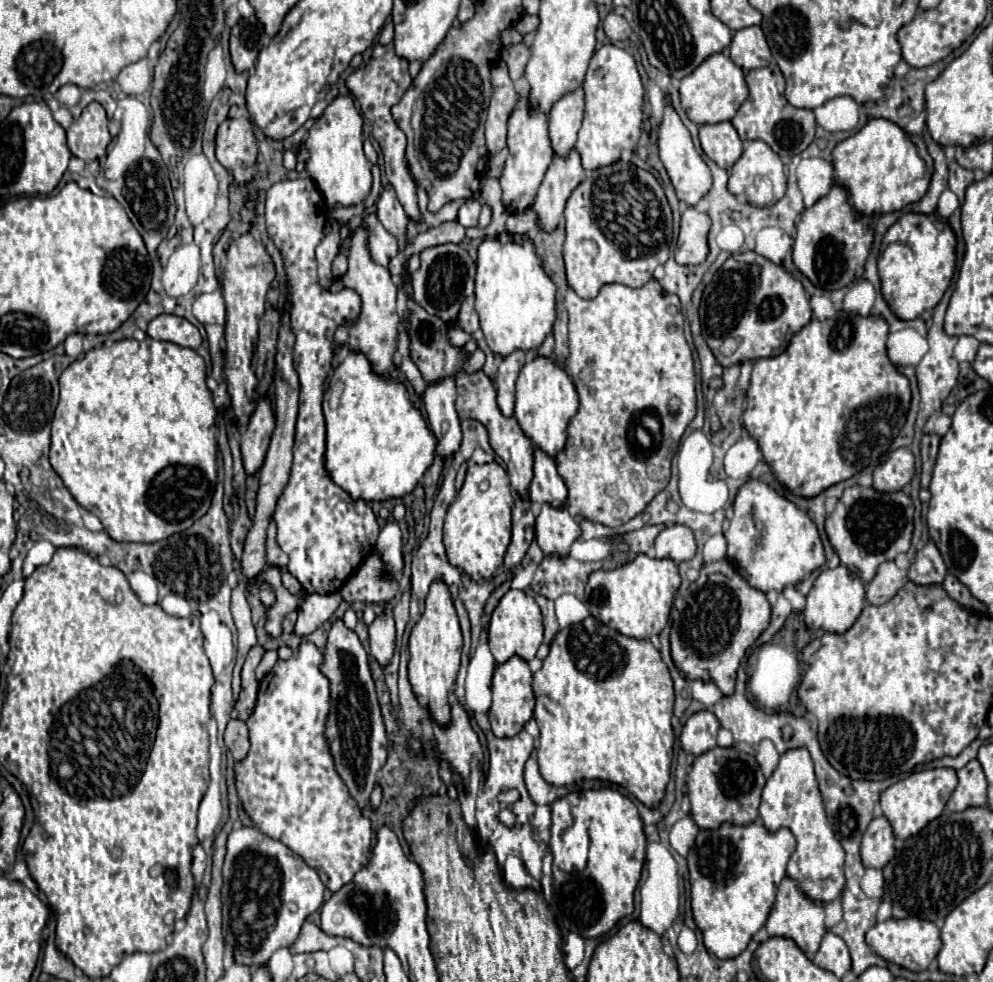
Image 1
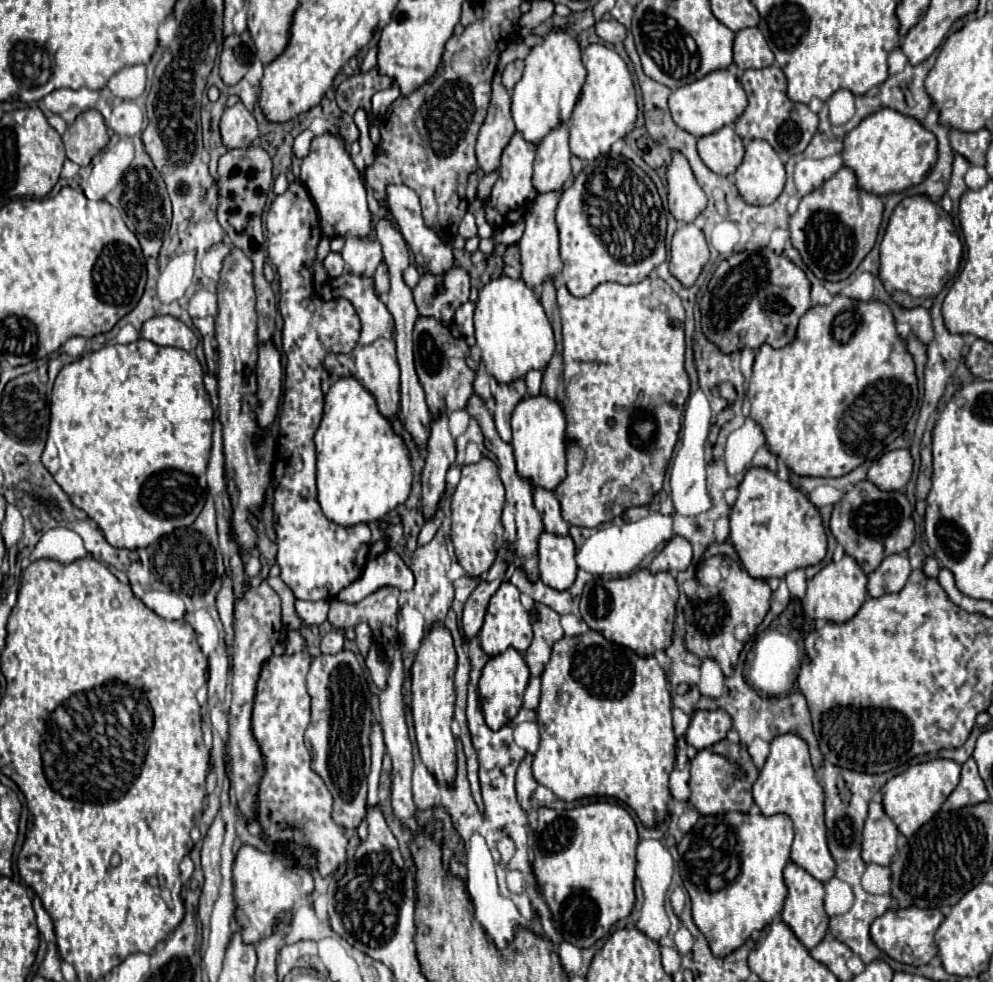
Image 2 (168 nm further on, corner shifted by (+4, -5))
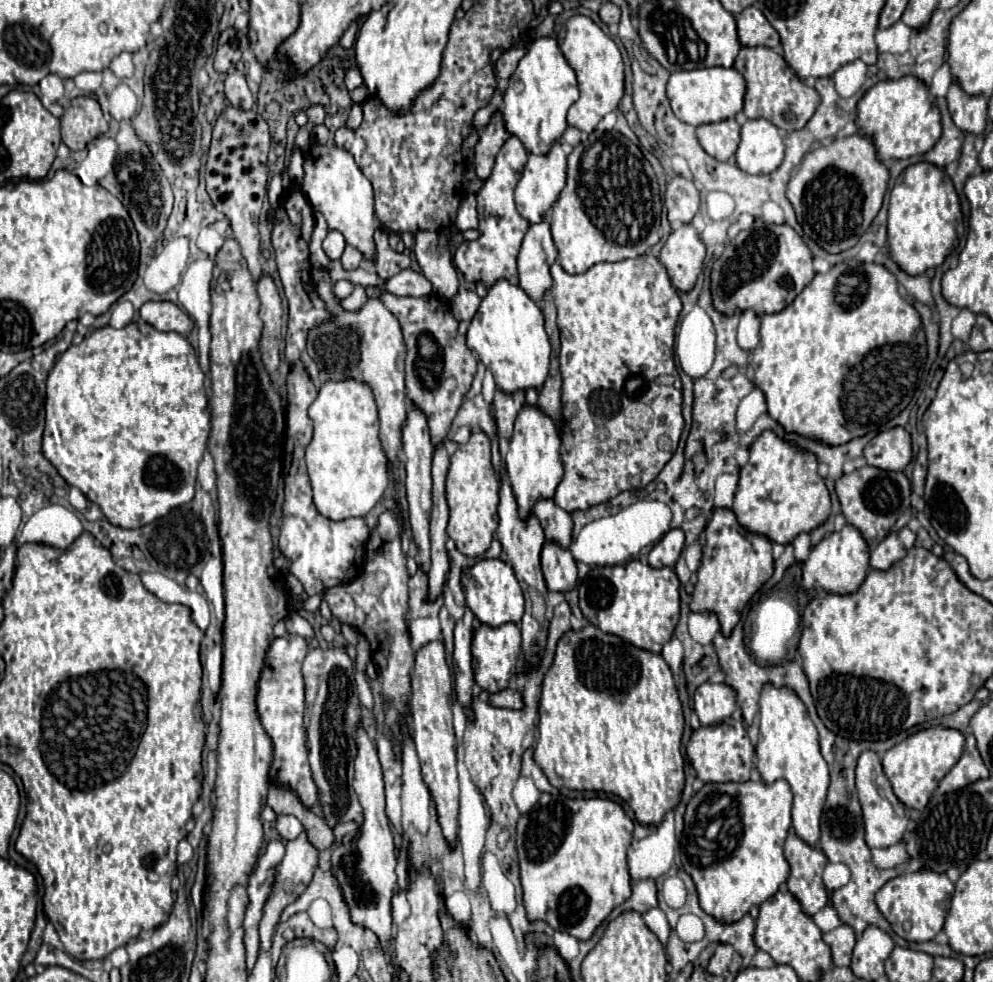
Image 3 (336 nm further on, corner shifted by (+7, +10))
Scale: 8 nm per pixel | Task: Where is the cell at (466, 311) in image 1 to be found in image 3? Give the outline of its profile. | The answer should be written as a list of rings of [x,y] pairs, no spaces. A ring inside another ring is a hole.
[[[459,290],[457,296],[453,296],[453,300],[451,300],[451,310],[459,322],[471,320],[475,316],[479,304],[481,304],[481,298],[473,290]]]

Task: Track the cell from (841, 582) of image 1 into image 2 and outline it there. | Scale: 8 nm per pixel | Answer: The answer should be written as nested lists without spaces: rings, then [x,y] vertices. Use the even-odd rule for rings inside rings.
[[[844,557],[838,563],[826,565],[808,581],[808,593],[804,597],[804,613],[810,621],[830,621],[830,623],[846,623],[850,621],[856,611],[866,601],[866,575],[862,573],[860,565],[852,557]]]

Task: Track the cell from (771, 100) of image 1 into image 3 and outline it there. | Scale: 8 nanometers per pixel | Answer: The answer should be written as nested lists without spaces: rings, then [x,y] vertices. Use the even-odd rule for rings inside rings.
[[[743,46],[735,58],[733,68],[747,82],[745,108],[743,108],[747,118],[765,118],[773,122],[777,128],[785,132],[793,132],[807,124],[807,120],[813,116],[813,112],[821,102],[817,90],[809,88],[801,78],[797,78],[797,74],[787,66],[783,56],[771,48]]]

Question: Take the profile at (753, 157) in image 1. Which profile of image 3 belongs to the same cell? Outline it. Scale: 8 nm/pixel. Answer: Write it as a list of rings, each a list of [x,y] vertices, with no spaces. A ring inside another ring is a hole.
[[[765,118],[747,120],[741,126],[737,166],[749,174],[769,174],[781,166],[785,152],[783,138],[775,124]]]

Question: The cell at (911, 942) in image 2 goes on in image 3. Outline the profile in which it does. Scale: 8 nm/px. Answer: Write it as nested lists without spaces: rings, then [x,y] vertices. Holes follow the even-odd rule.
[[[917,870],[911,874],[901,874],[897,878],[891,878],[875,894],[875,900],[883,916],[891,922],[895,934],[899,934],[909,942],[927,942],[933,940],[943,930],[953,890],[955,884],[947,878],[947,874],[939,874],[933,870]]]

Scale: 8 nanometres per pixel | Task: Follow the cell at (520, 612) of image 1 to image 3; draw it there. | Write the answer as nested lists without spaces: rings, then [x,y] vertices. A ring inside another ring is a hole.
[[[483,558],[475,566],[463,568],[461,586],[463,586],[467,606],[479,622],[495,628],[495,626],[501,626],[505,622],[517,624],[517,620],[521,620],[521,616],[523,616],[523,592],[521,592],[521,586],[519,586],[515,574],[513,574],[513,568],[509,568],[509,564],[505,564],[503,560]]]

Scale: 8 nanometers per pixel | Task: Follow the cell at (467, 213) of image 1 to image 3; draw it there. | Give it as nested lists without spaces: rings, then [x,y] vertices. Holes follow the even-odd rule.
[[[469,194],[457,210],[455,226],[459,230],[469,230],[469,228],[477,228],[477,224],[479,220],[477,220],[477,210],[475,210],[475,194]]]

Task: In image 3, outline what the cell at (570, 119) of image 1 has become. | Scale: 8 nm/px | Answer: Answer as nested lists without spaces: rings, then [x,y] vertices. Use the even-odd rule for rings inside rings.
[[[559,142],[553,144],[549,154],[545,154],[545,156],[529,156],[527,166],[521,174],[521,180],[515,188],[515,206],[517,206],[517,212],[525,220],[529,220],[531,224],[545,220],[547,212],[553,208],[553,204],[557,202],[557,198],[565,186],[565,170],[567,170],[567,154],[563,152]]]

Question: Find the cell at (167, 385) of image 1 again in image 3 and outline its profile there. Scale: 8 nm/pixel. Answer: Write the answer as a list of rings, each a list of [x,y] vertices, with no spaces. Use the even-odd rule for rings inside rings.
[[[131,322],[121,330],[111,328],[111,326],[97,328],[91,334],[87,334],[79,346],[69,346],[59,356],[53,370],[49,372],[47,398],[45,398],[47,418],[45,418],[45,432],[43,432],[43,454],[57,468],[57,472],[65,478],[67,484],[79,488],[81,492],[85,492],[85,496],[89,496],[89,500],[99,504],[99,508],[103,510],[105,518],[111,524],[121,526],[121,528],[145,526],[145,524],[165,516],[165,512],[193,500],[197,466],[199,466],[203,452],[207,448],[207,438],[209,438],[209,428],[211,428],[203,380],[205,380],[205,374],[199,368],[197,354],[193,350],[193,346],[187,342],[185,336],[181,336],[177,332],[159,332],[147,322]]]

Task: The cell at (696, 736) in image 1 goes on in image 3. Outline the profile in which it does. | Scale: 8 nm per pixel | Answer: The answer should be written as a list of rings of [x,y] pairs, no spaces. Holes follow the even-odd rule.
[[[705,682],[695,692],[695,712],[703,726],[713,726],[723,722],[733,714],[737,706],[735,690],[727,684]]]

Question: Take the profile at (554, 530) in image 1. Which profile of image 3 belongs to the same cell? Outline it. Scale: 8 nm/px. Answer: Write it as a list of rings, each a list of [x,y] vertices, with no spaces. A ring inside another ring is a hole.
[[[547,542],[543,546],[541,568],[543,568],[543,576],[545,576],[549,592],[561,592],[561,594],[565,594],[565,592],[569,592],[577,584],[577,564],[575,564],[571,552],[563,550],[563,548],[557,548],[557,544],[549,544]]]

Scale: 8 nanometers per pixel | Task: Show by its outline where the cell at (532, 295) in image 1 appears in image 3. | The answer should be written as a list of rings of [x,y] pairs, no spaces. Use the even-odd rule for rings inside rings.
[[[499,280],[489,288],[467,330],[467,346],[477,352],[485,368],[491,370],[499,390],[509,396],[517,390],[539,390],[549,374],[551,346],[543,328],[543,312],[519,286],[507,280]]]

